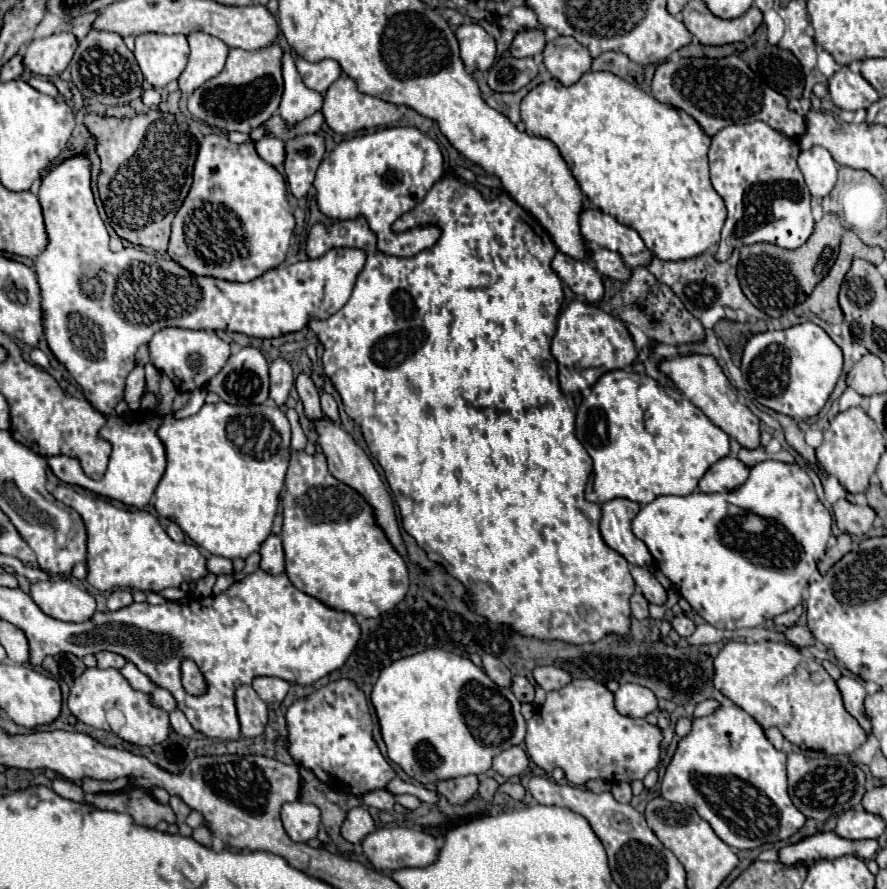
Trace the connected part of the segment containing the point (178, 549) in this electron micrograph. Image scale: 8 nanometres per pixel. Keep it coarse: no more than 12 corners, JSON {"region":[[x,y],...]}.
{"region":[[70,485],[52,491],[88,531],[88,583],[160,593],[206,557],[148,511]]}

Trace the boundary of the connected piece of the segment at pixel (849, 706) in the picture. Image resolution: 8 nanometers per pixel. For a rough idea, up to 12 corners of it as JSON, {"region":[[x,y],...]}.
{"region":[[844,677],[836,683],[846,711],[870,733],[862,683]]}

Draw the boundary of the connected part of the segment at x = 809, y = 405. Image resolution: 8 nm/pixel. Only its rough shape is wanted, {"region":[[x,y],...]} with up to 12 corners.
{"region":[[816,323],[754,335],[740,365],[750,395],[808,419],[842,373]]}

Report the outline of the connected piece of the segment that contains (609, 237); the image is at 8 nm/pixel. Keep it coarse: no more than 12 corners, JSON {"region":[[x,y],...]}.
{"region":[[584,209],[580,231],[592,247],[620,253],[628,267],[654,257],[632,227]]}

